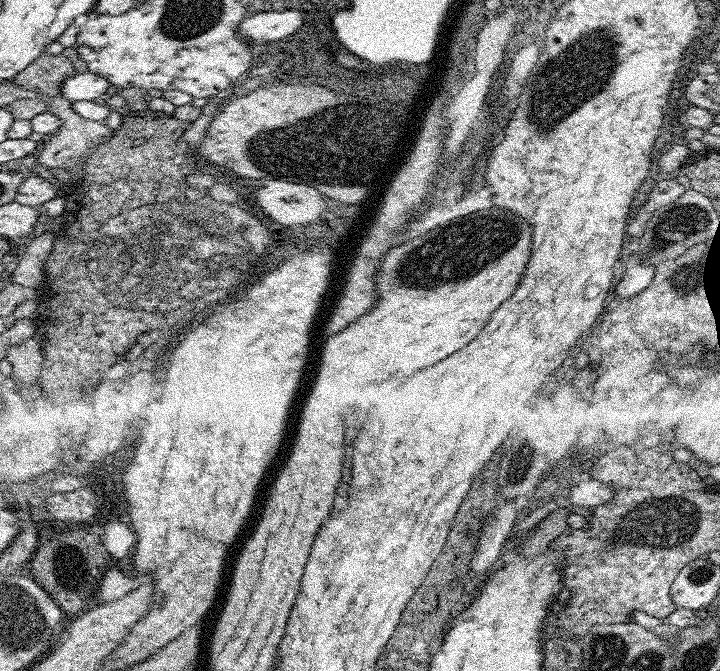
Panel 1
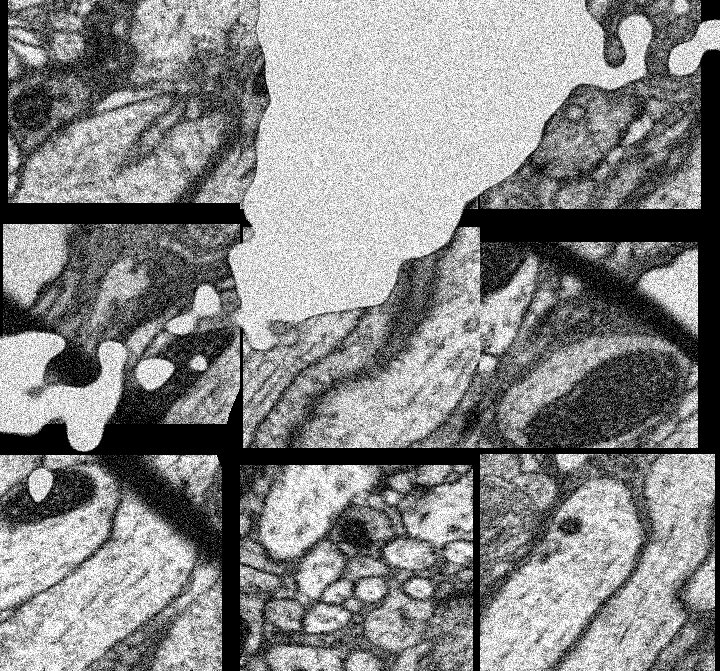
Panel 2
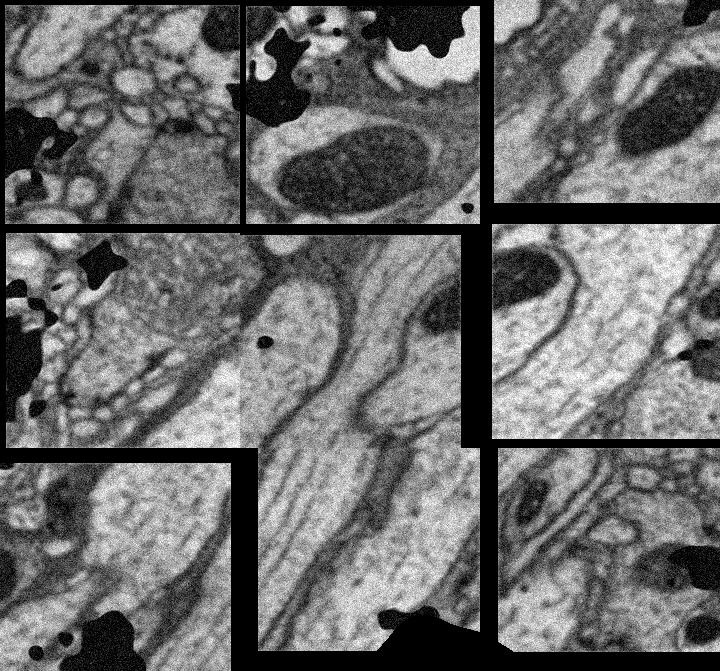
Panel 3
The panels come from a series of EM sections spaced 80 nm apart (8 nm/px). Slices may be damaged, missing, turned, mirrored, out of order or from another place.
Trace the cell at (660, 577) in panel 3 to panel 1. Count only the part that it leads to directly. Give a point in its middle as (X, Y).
(661, 520)

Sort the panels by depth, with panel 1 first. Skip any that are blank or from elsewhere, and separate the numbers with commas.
1, 3, 2

